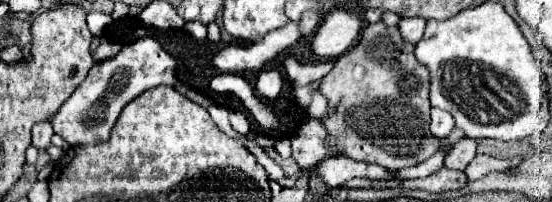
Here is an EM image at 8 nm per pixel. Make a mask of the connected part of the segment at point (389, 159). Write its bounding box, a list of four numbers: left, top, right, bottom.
[320,22,442,170]

